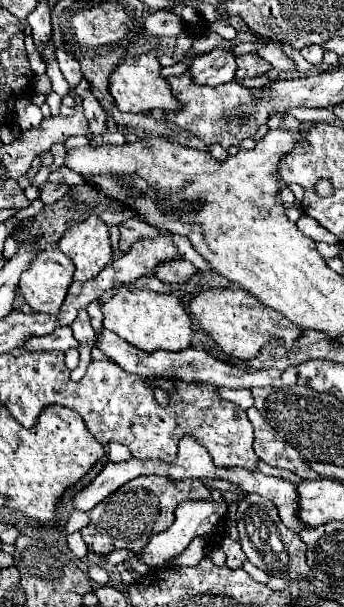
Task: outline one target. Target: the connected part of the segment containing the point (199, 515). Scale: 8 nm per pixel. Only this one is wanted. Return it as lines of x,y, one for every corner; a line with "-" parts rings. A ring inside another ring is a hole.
214,491
208,501
184,501
176,509
176,521
166,531
152,535
150,541
146,543
146,547
138,553
138,559
142,563
146,563
148,567
162,567
166,561
180,555
194,537
202,537
204,533
210,533
214,529
214,525
224,517
226,511
228,511
228,505
218,491

